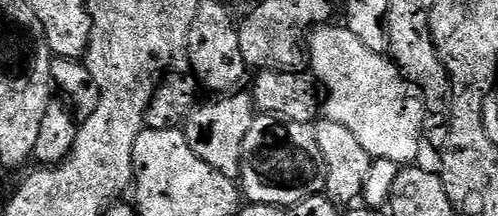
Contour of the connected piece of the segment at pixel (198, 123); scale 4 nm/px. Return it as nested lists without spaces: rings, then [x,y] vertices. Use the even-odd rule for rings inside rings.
[[[246,90],[222,94],[211,100],[214,100],[211,104],[199,103],[187,118],[184,131],[188,138],[188,146],[192,146],[192,154],[208,162],[212,170],[220,170],[220,174],[234,178],[238,176],[240,170],[244,138],[256,115],[254,102]]]

